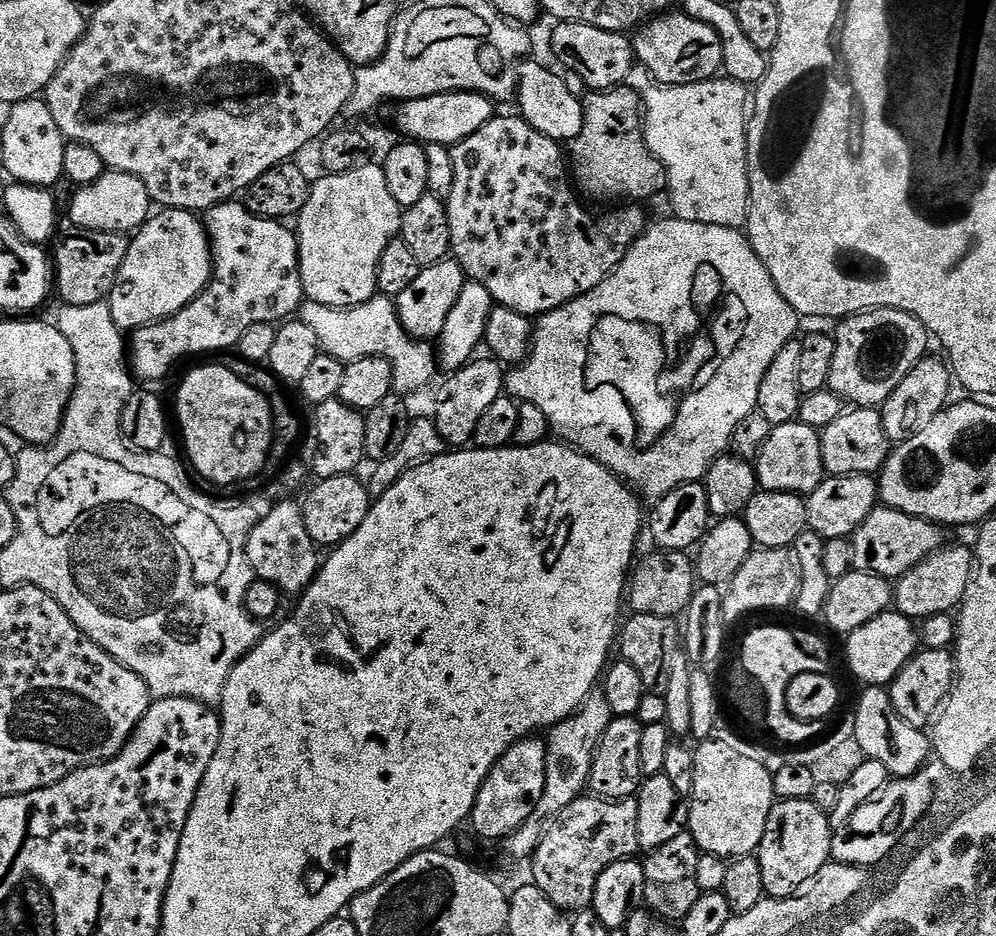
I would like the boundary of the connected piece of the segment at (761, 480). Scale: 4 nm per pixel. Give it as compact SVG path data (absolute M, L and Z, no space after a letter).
M799 422L775 425L762 450L754 457L756 483L765 492L809 494L826 477L822 458L821 433Z

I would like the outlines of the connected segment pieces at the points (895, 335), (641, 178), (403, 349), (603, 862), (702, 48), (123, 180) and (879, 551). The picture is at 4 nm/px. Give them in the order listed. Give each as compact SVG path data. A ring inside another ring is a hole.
M871 308L868 312L857 312L855 316L841 319L835 328L836 345L826 388L848 406L879 409L929 351L929 329L926 324L924 329L923 322L912 312Z
M628 87L592 90L582 100L582 134L578 134L578 138L570 144L570 172L575 187L585 197L616 200L612 202L644 202L640 200L648 200L659 192L661 195L667 189L666 170L644 140L639 91Z
M379 294L371 300L362 302L353 308L331 308L325 304L319 304L313 300L308 300L302 308L302 319L310 330L314 330L314 335L318 337L321 353L333 356L345 362L357 360L363 356L381 356L390 362L394 370L393 389L397 393L416 392L419 388L424 388L432 380L432 375L438 372L438 356L431 343L423 340L416 340L408 335L408 331L402 326L399 316L396 315L396 305L389 297Z
M585 794L578 797L566 810L562 810L549 824L538 850L532 855L531 883L535 884L554 906L565 914L575 914L591 909L594 898L594 886L598 886L598 878L606 866L619 860L635 857L640 852L638 842L638 806L635 799L601 800L599 796Z
M667 12L653 17L636 35L633 39L635 59L650 72L655 79L653 81L663 87L710 80L723 67L720 35L710 25L698 22L683 12Z
M105 170L94 183L77 187L75 191L76 197L68 208L68 216L75 227L86 230L132 234L148 221L154 208L143 182L134 174L125 172Z
M877 506L860 529L861 567L867 572L879 573L882 578L895 582L910 570L914 570L918 562L922 562L928 556L933 556L945 547L944 532L945 529L941 525L933 524L931 520L911 516L902 510Z

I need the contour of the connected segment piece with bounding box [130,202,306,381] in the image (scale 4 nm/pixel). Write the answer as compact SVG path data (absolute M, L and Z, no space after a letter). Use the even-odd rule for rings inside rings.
M225 202L216 204L209 208L203 217L202 223L208 234L208 245L212 247L212 277L209 278L208 284L202 290L202 294L198 294L198 298L194 302L190 302L182 310L178 310L178 314L174 314L165 320L159 320L153 324L147 324L141 328L135 329L130 336L130 371L137 381L140 380L160 380L179 360L184 360L187 356L200 356L203 352L224 352L227 348L235 349L240 343L242 334L246 334L246 330L250 330L250 326L258 326L259 324L276 324L277 322L287 321L289 318L295 317L301 311L302 305L305 303L304 287L302 286L302 274L300 273L300 251L298 250L298 242L296 241L296 233L287 223L278 220L267 220L264 216L255 216L251 210L240 202Z

